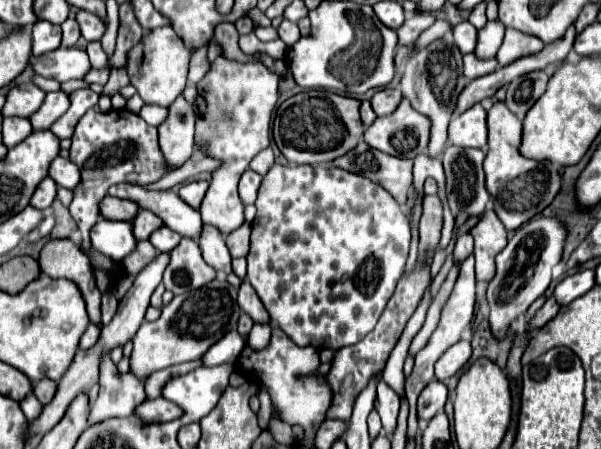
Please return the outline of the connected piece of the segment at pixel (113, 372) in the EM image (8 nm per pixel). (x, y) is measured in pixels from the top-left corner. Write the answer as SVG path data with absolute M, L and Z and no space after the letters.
M105 352L99 364L99 398L91 406L89 422L101 422L107 418L123 418L131 416L135 408L147 400L143 390L143 382L133 374L121 374L117 364L111 360L111 354Z

